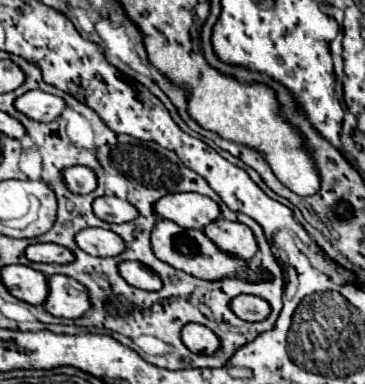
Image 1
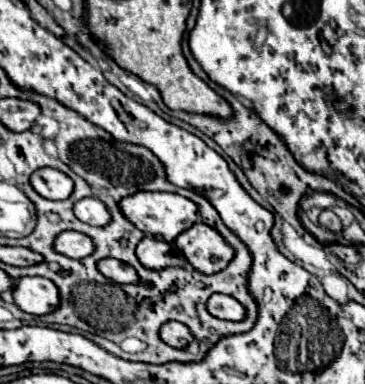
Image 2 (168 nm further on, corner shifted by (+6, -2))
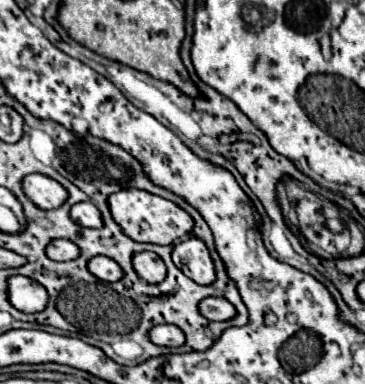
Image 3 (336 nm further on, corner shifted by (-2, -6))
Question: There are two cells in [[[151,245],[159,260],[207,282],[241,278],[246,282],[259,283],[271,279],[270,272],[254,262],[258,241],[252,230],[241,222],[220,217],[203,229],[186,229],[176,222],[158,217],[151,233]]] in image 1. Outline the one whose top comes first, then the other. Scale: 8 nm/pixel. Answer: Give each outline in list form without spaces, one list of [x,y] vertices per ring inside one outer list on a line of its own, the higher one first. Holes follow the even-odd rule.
[[[158,217],[151,233],[151,245],[154,255],[159,260],[167,262],[173,268],[182,270],[207,282],[218,282],[222,279],[245,279],[246,282],[259,283],[271,279],[271,274],[265,268],[258,266],[254,260],[244,260],[242,257],[233,257],[219,250],[203,233],[203,229],[186,229],[179,224]]]
[[[220,217],[203,228],[203,233],[219,250],[224,250],[233,257],[254,260],[257,255],[258,241],[246,224]]]

